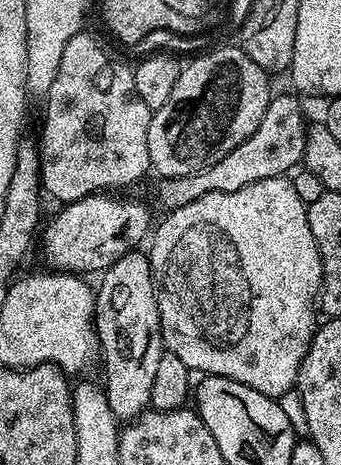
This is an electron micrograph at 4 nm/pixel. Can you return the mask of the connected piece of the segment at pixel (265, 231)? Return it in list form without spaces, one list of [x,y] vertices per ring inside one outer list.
[[[288,176],[272,177],[251,183],[239,191],[230,193],[208,193],[187,207],[179,207],[168,214],[169,217],[161,226],[151,233],[153,246],[147,249],[149,266],[153,272],[153,284],[157,291],[157,306],[161,316],[161,340],[168,352],[179,355],[190,371],[197,375],[211,377],[226,377],[235,383],[243,383],[243,387],[251,387],[268,397],[279,399],[296,386],[297,372],[309,350],[309,344],[315,330],[318,328],[318,310],[315,306],[319,301],[321,291],[321,256],[315,243],[315,235],[311,235],[309,211],[295,195],[295,187]]]

